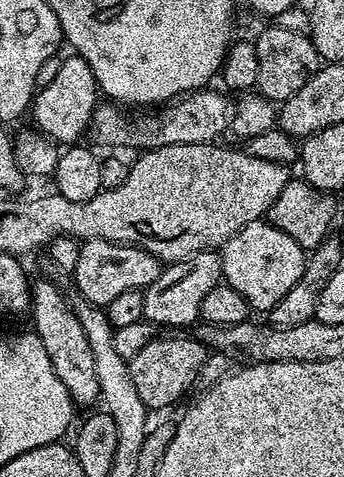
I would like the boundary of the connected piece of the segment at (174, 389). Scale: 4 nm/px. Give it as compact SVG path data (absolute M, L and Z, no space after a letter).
M197 338L191 339L151 339L136 357L129 360L132 381L136 385L136 393L140 393L140 401L151 412L161 407L170 407L178 403L186 395L186 390L195 382L199 382L202 365L208 358L208 351Z

